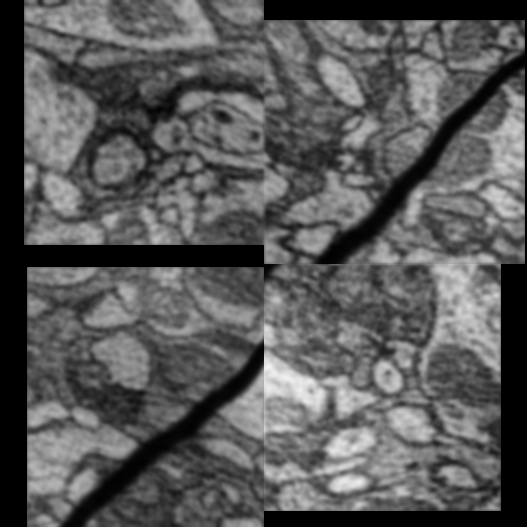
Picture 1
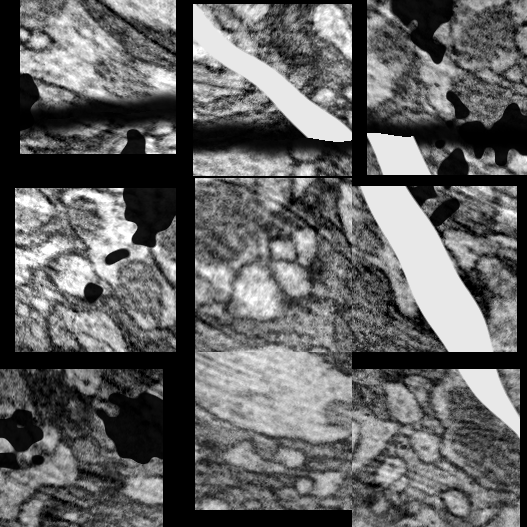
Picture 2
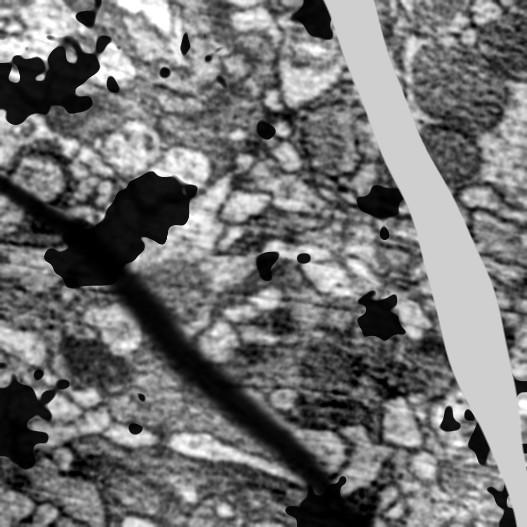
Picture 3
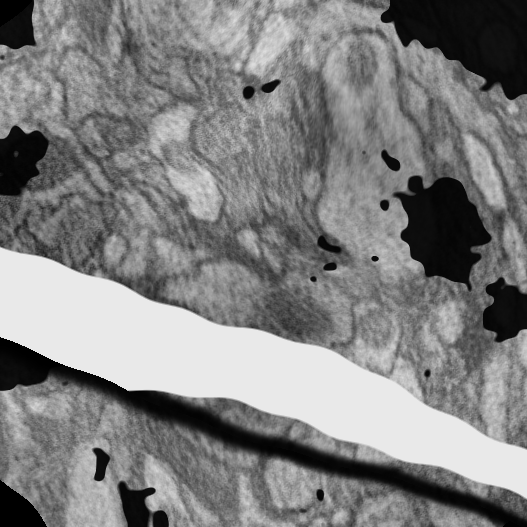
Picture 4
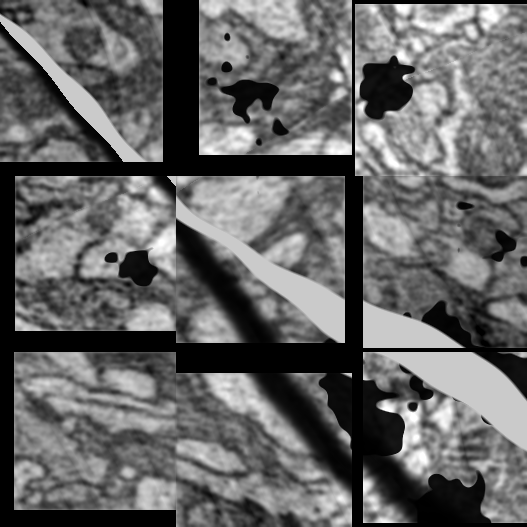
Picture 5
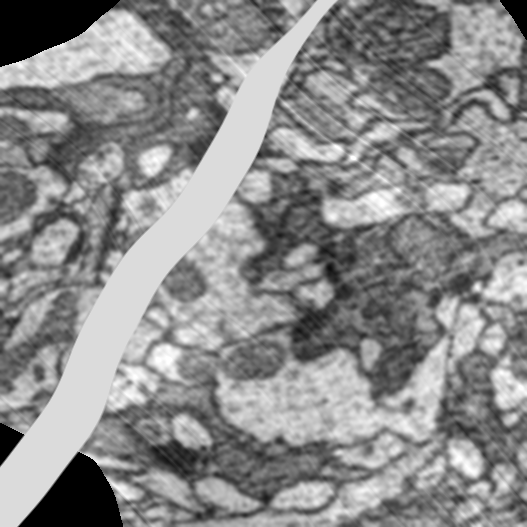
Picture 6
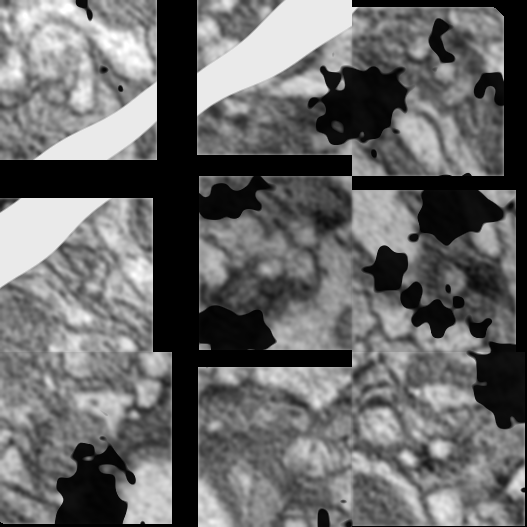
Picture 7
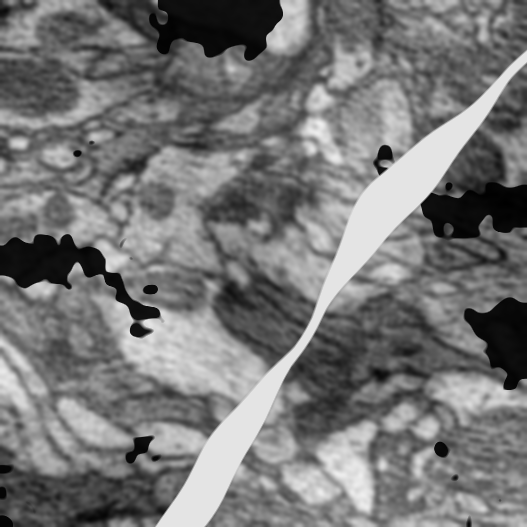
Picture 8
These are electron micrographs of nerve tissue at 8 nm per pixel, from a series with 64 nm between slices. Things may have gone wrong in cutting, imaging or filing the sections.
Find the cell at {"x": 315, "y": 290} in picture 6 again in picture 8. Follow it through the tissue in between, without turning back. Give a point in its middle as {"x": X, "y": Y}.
{"x": 238, "y": 276}

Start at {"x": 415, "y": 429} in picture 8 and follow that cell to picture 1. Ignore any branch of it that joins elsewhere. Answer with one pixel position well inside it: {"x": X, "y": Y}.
{"x": 413, "y": 422}

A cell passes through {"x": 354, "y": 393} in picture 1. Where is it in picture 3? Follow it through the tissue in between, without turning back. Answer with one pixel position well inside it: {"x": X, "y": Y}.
{"x": 367, "y": 463}

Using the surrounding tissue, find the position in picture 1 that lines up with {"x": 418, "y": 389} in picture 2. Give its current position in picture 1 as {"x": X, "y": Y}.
{"x": 397, "y": 354}

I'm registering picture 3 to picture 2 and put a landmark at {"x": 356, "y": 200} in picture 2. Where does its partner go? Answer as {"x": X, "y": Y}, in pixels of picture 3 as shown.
{"x": 315, "y": 241}

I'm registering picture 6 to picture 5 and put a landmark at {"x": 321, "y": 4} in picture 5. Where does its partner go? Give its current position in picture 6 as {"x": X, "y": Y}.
{"x": 162, "y": 21}

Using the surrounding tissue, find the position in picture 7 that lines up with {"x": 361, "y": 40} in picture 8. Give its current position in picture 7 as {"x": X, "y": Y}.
{"x": 78, "y": 421}

